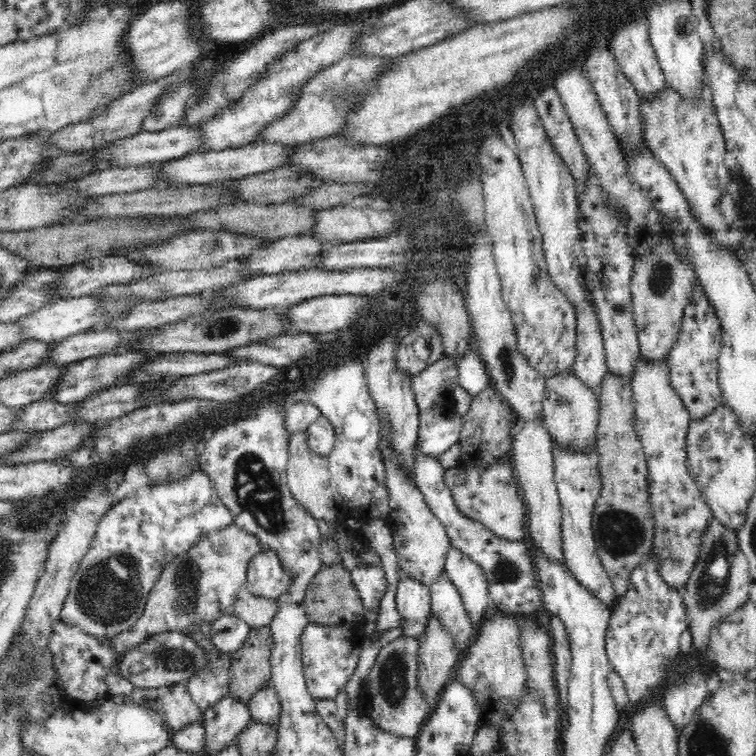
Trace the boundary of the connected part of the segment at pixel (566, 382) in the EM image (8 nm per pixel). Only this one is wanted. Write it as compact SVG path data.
M573 373L554 374L545 380L546 400L543 406L543 421L553 442L564 445L570 451L585 451L595 446L598 430L599 397Z

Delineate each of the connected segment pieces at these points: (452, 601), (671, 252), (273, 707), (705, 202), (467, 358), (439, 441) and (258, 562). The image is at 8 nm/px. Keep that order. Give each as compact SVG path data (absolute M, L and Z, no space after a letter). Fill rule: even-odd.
M446 571L434 580L429 586L431 594L431 610L440 619L440 623L452 633L456 641L456 649L460 657L464 654L469 644L474 640L476 628L466 614L460 592L454 583L448 579Z
M669 236L657 242L652 256L635 258L631 280L631 301L635 325L638 329L640 356L644 357L647 362L658 362L658 360L662 362L662 360L667 360L668 353L678 338L682 328L684 308L690 300L690 294L692 294L697 276L695 275L693 262L690 261L688 256L679 256Z
M269 682L262 685L251 696L247 705L254 721L277 728L281 713L281 702L276 689Z
M666 85L661 94L658 93L651 99L641 97L639 102L639 119L642 121L643 137L646 145L658 161L668 168L668 172L672 173L672 177L674 177L678 187L686 197L686 202L690 203L692 213L696 215L700 225L706 229L706 235L710 235L712 241L728 245L730 251L744 265L746 255L743 252L743 238L747 233L747 226L745 218L740 212L738 186L730 177L730 169L725 165L724 154L727 152L725 138L716 114L717 110L712 101L708 101L706 98L684 99L670 85Z
M474 345L468 348L463 358L464 360L460 360L460 364L457 365L459 386L474 398L491 386L491 381Z
M445 396L434 409L420 412L417 447L430 456L440 456L459 444L465 417L456 412L455 402Z
M266 549L253 556L247 568L247 589L258 598L278 598L291 585L291 576L282 568L276 551Z

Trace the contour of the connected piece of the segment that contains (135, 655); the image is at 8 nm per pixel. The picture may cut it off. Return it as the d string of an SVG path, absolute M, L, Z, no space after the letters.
M178 631L151 634L134 648L128 649L120 659L117 673L138 688L158 688L177 682L186 682L198 669L210 662L207 654L189 638Z

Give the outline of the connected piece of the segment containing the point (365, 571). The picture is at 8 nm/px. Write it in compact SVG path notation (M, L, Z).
M362 563L350 570L350 573L364 608L377 611L388 586L383 567Z

